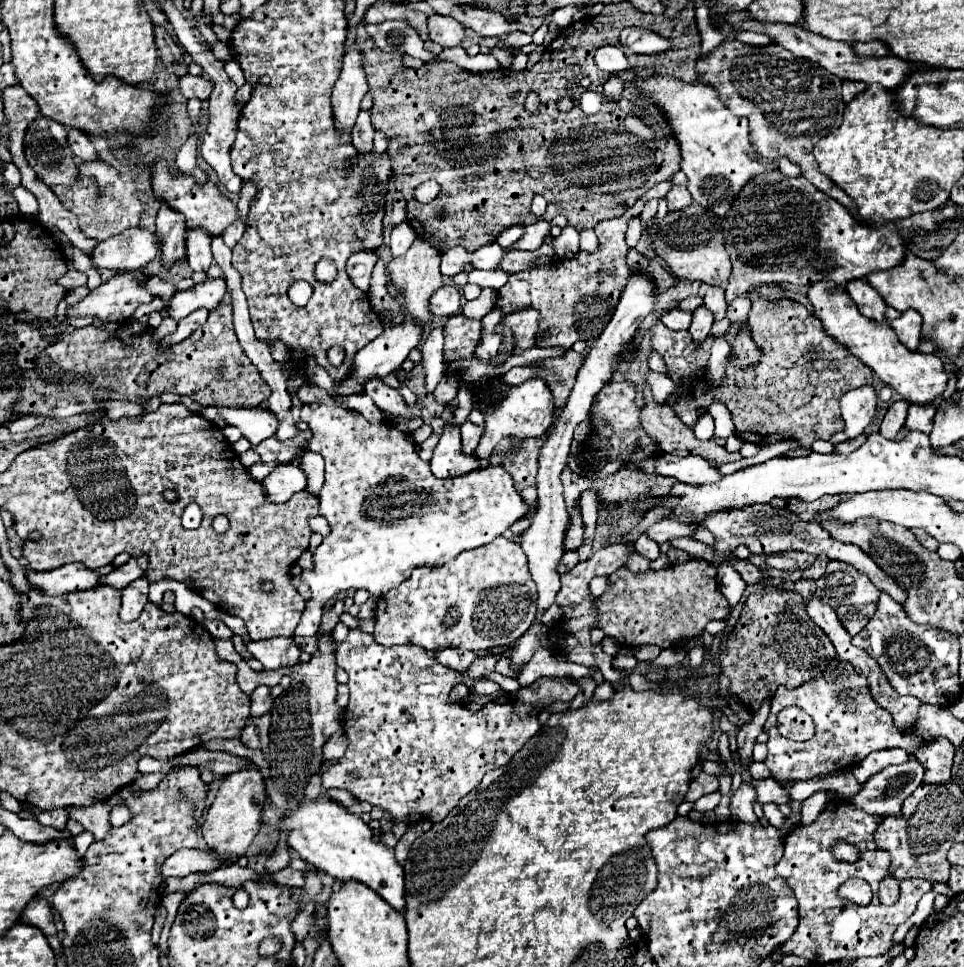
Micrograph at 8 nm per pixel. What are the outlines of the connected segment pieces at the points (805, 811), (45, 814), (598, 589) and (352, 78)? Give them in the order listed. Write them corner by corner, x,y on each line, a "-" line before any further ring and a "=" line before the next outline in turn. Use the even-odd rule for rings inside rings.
819,790
813,796
809,796
801,808
801,824
811,824
819,816
819,812
823,810
825,804
827,804
827,792
825,790
=
31,806
29,812
35,816
35,820
39,824
45,824
49,828
55,828
55,830
65,830
65,822
69,820
69,812
67,810
41,810
41,808
35,808
=
593,578
591,584
589,584
589,590
591,590
591,598
599,598
603,592
607,592
607,578
=
353,44
345,56
343,56
343,68
341,76
335,82
333,88
333,112
335,112
335,122
339,130
351,130
357,120
359,104
363,96
367,94
367,78
363,72
363,62
361,62
361,48

